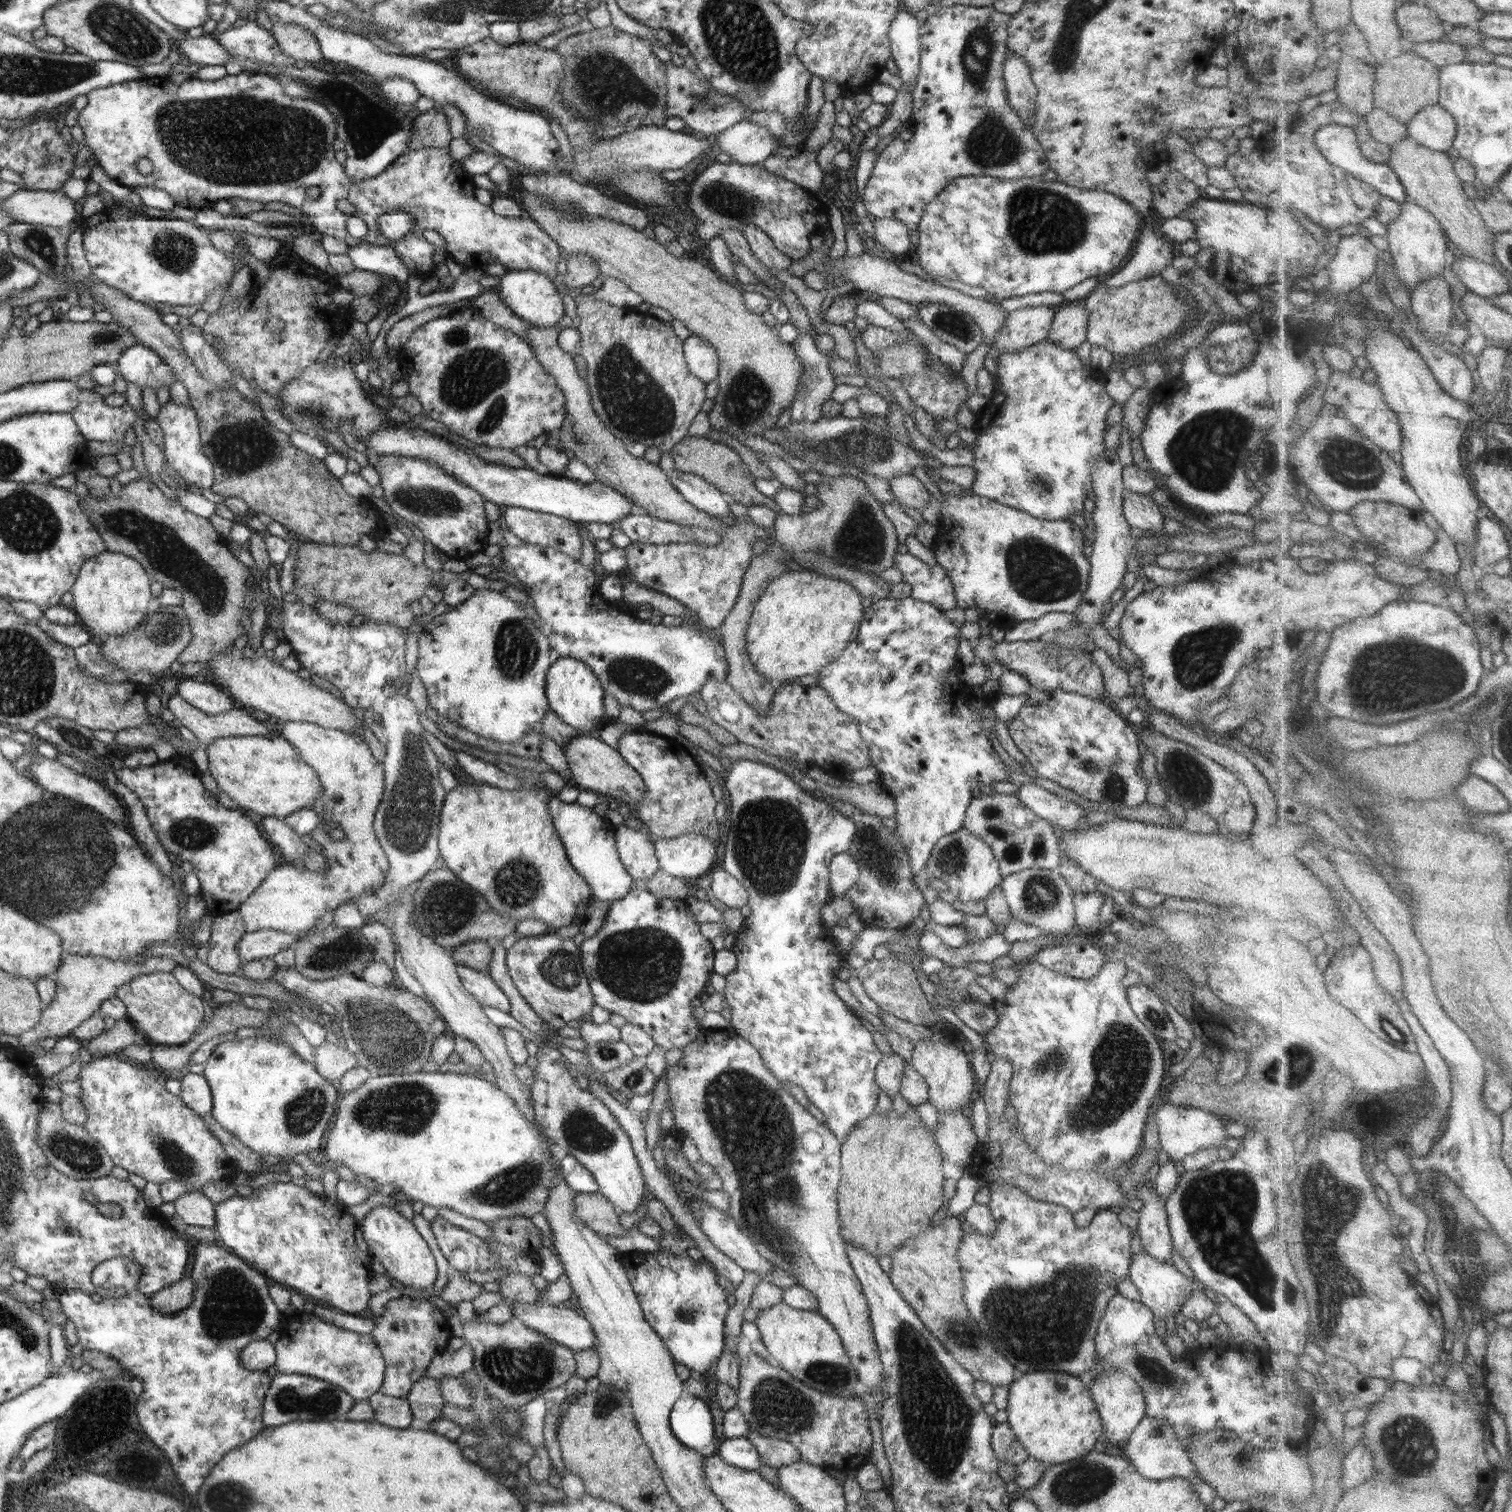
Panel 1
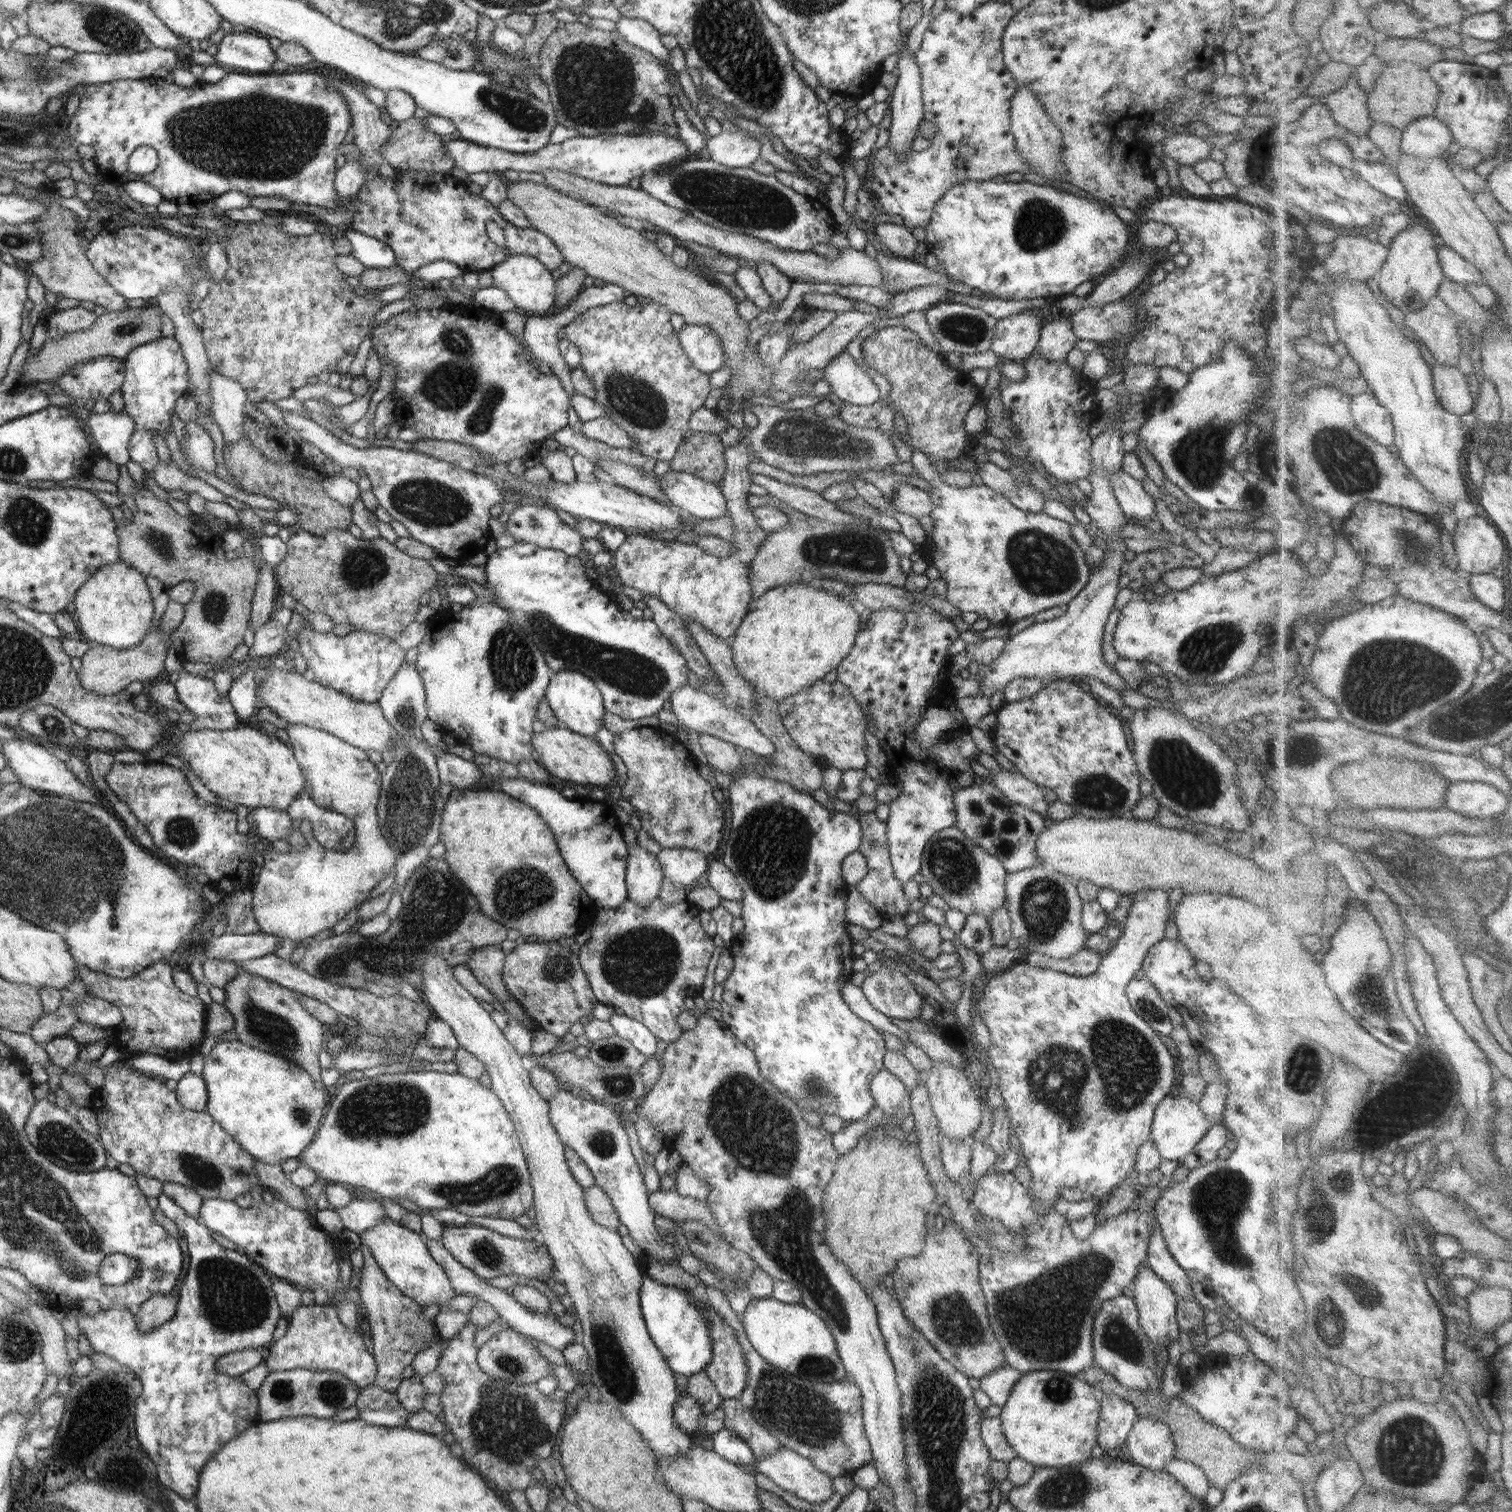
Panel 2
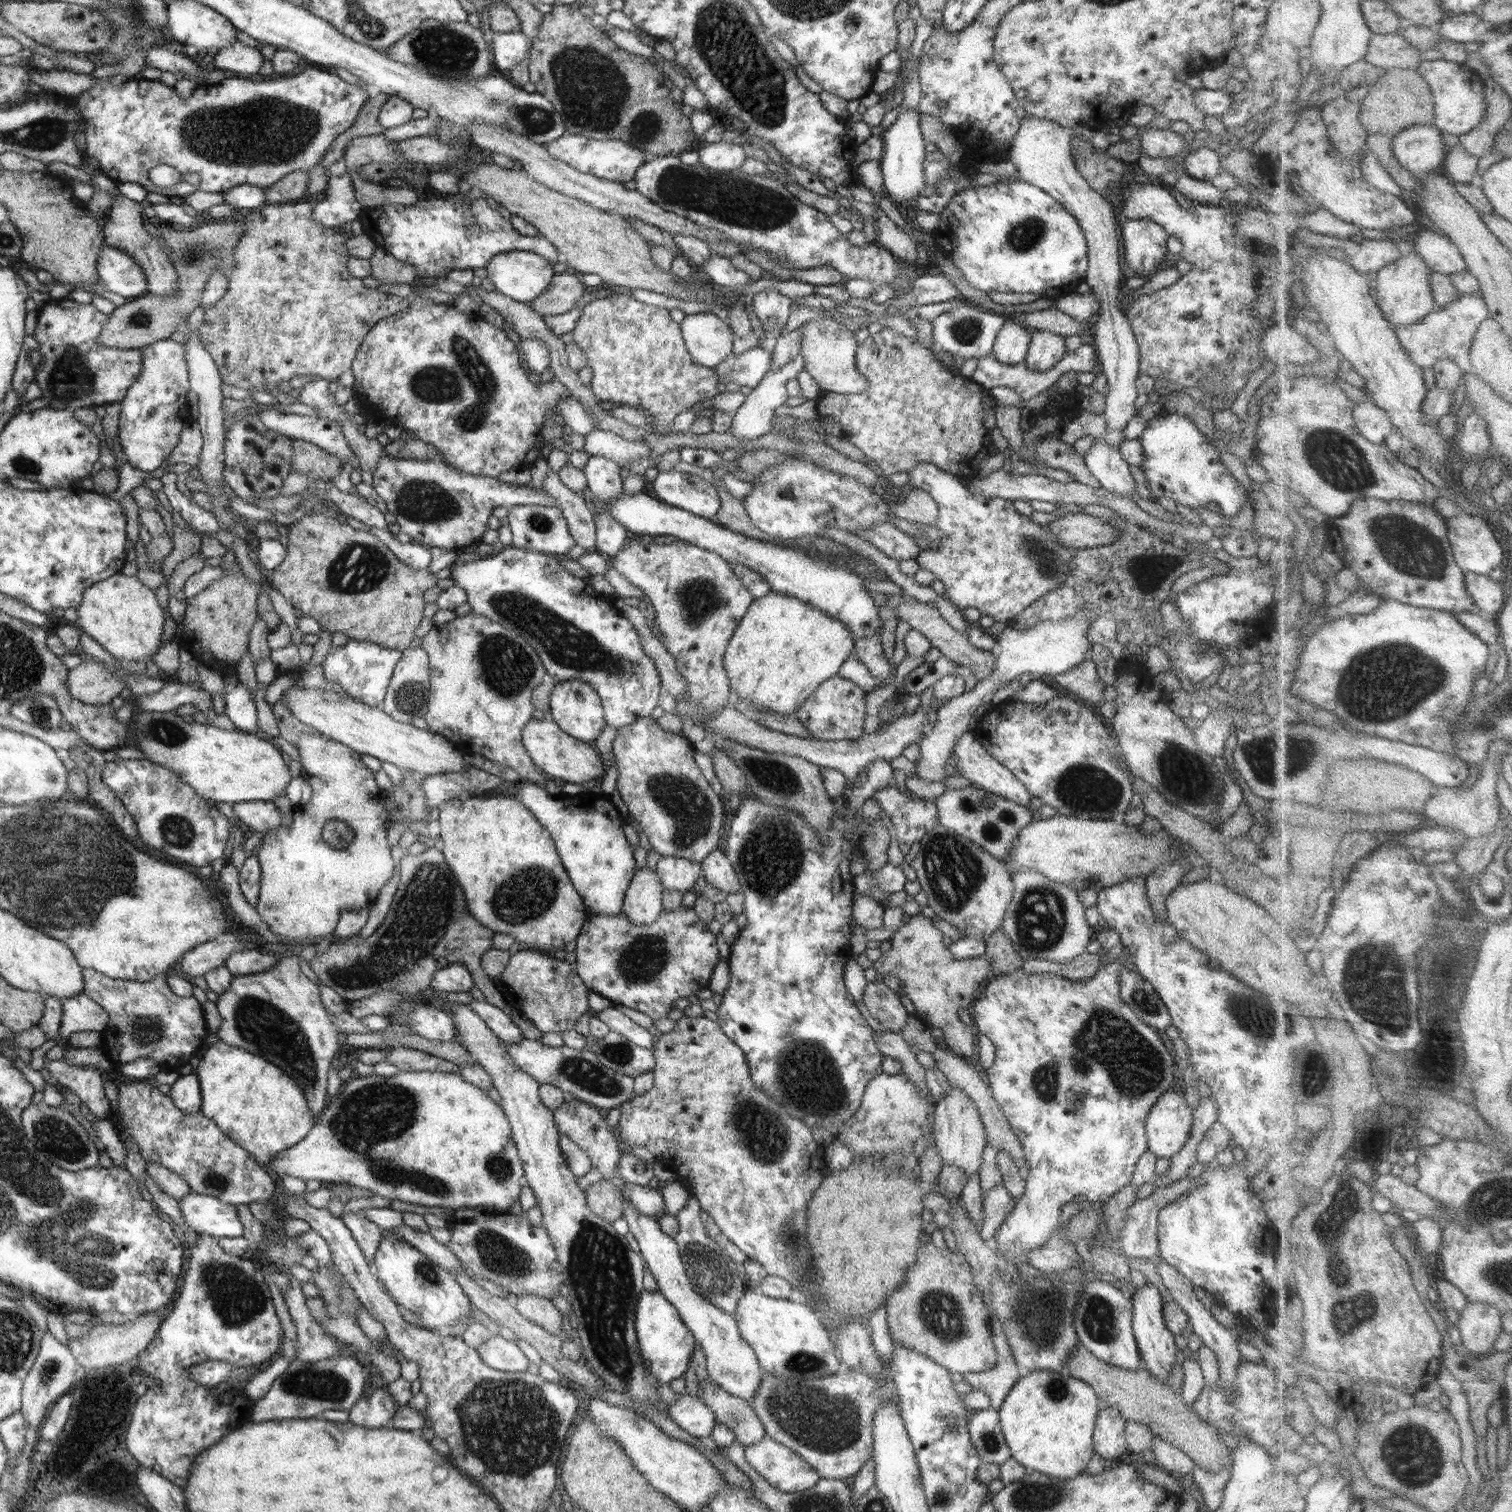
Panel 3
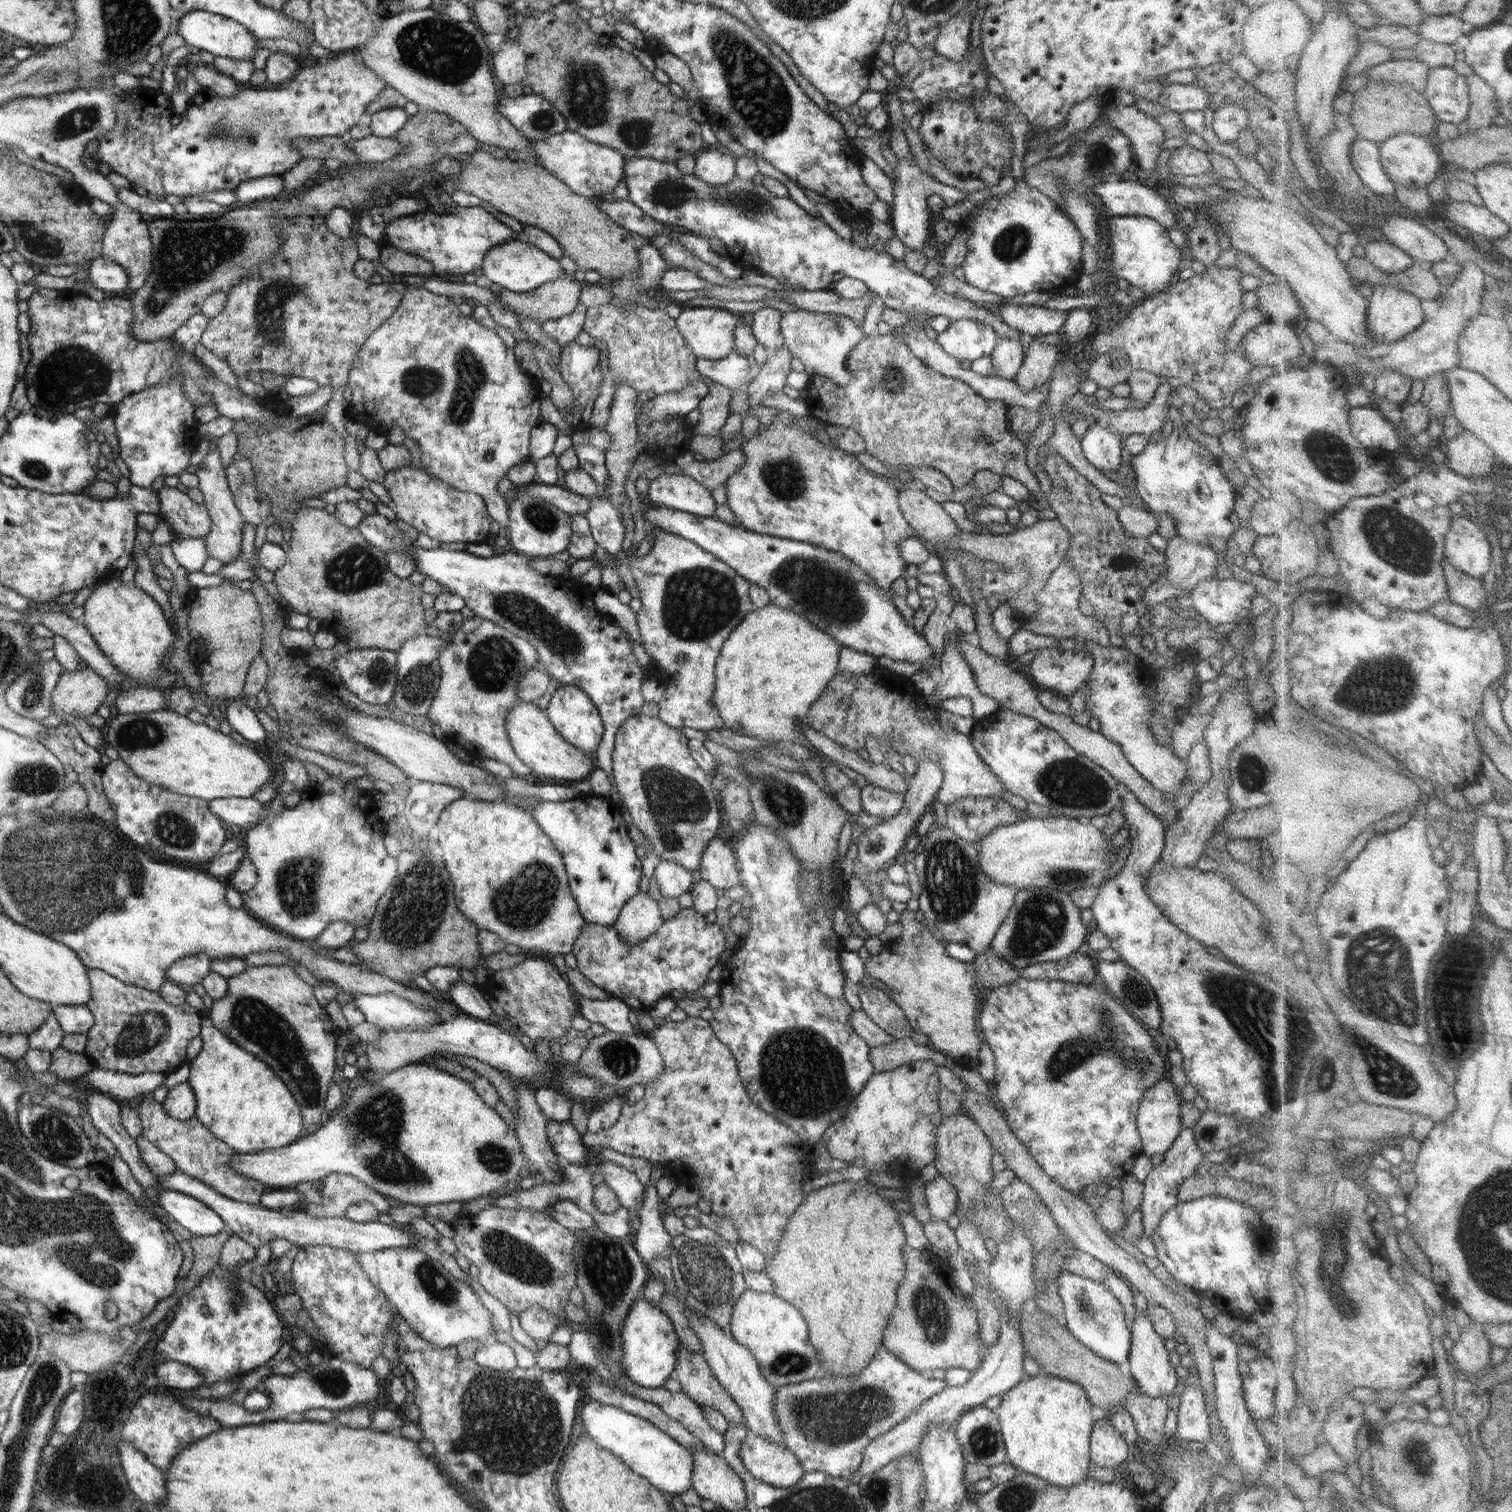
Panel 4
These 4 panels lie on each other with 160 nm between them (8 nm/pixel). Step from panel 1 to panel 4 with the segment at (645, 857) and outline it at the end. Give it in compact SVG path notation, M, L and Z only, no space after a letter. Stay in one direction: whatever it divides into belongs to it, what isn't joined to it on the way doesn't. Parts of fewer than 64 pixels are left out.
M639 891L622 907L613 926L626 945L640 945L652 937L664 922L658 901L652 899L648 892Z

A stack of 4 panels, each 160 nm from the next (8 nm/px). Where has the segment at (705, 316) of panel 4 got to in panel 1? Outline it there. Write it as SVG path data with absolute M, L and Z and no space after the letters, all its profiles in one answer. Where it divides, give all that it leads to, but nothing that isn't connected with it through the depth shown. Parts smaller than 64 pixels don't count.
M691 334L683 340L683 353L692 374L704 382L717 380L720 359L717 350L707 340Z

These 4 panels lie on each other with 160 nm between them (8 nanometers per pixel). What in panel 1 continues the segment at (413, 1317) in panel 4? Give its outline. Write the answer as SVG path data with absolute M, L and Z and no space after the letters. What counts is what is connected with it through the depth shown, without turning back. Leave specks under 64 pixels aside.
M380 1206L371 1209L361 1221L361 1231L372 1251L372 1257L384 1265L389 1278L414 1290L424 1290L434 1284L438 1272L428 1244L416 1232L412 1221L404 1218L394 1207Z

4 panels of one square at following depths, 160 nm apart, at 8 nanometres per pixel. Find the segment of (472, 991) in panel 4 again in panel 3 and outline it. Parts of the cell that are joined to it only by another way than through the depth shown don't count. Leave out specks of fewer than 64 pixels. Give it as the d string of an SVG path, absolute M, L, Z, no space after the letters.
M477 999L472 1000L465 1004L469 1006L484 1022L486 1026L502 1041L508 1041L510 1044L516 1044L515 1042L520 1039L524 1039L521 1036L521 1030L518 1025L506 1014L502 1012L500 1008L496 1008L493 1004L488 1004L486 1001L480 1001Z

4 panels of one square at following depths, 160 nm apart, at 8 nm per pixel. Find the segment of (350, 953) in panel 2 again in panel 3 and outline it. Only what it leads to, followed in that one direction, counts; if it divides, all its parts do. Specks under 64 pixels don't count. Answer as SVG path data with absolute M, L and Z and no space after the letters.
M431 847L418 855L410 855L406 852L401 858L400 886L398 886L398 892L393 894L394 900L382 926L370 938L356 937L357 942L354 942L354 946L348 946L348 954L344 954L344 940L333 939L326 952L320 954L319 957L315 956L309 962L313 972L324 985L336 991L347 1002L370 997L382 990L396 991L409 998L419 991L423 992L431 988L437 970L454 964L462 964L472 975L474 987L484 993L486 1002L500 1008L512 1019L514 1008L502 995L497 981L488 977L481 965L482 956L493 948L492 938L496 936L496 933L478 923L476 918L466 910L464 894L454 874L446 866L443 852L436 847Z

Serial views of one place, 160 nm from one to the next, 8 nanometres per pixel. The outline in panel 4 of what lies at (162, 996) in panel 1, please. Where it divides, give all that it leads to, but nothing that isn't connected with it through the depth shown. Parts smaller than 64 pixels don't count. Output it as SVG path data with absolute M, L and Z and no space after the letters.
M89 969L92 998L86 1006L94 1015L94 1026L87 1036L84 1054L98 1068L139 1075L168 1072L186 1060L188 1042L201 1033L201 1014L187 1002L174 1006L158 991L124 983L103 970Z

